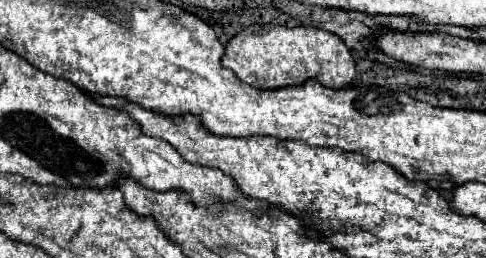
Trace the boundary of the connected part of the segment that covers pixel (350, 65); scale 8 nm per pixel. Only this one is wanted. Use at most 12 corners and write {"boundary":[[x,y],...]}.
{"boundary":[[251,25],[223,65],[255,89],[347,87],[347,45],[315,27]]}

